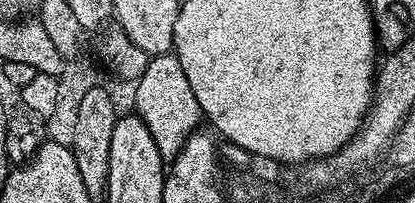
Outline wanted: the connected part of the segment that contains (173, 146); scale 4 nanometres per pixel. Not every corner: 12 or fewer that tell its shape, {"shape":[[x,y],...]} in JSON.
{"shape":[[176,54],[136,80],[136,114],[171,161],[203,121]]}

